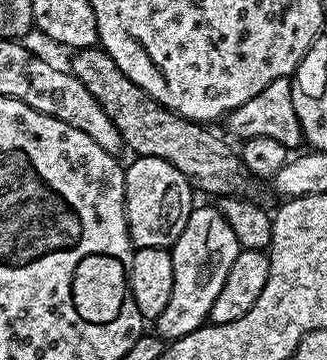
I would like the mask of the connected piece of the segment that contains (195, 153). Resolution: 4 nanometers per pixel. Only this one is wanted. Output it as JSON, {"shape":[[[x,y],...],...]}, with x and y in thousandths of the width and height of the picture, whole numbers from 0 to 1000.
{"shape":[[[269,128],[217,153],[214,203],[251,233],[263,233],[275,267],[312,289],[312,311],[349,333],[349,356],[373,367],[382,408],[407,431],[443,439],[471,433],[508,444],[557,478],[602,531],[657,544],[771,544],[780,542],[786,497],[746,469],[734,431],[706,417],[633,347],[584,339],[529,306],[514,306],[483,278],[471,278],[440,250],[425,250],[349,178],[349,167],[315,133]]]}

